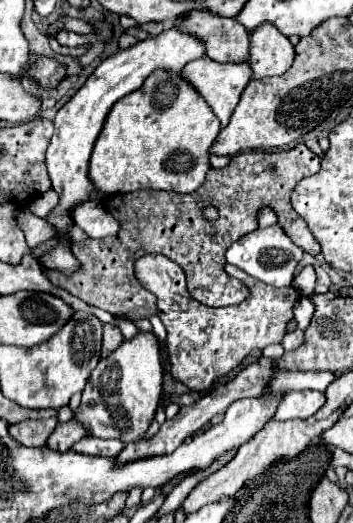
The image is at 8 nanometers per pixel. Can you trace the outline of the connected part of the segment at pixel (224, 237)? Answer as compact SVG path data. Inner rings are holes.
M304 143L286 149L286 151L242 151L230 157L230 163L222 169L210 169L204 185L190 193L170 193L170 191L134 191L134 193L116 193L102 197L104 209L120 223L118 237L108 239L90 239L68 241L74 257L80 267L72 275L58 273L56 269L42 267L44 275L54 287L66 289L74 297L86 301L88 305L110 311L112 315L120 313L132 321L148 319L157 313L156 297L144 289L136 275L134 263L146 253L162 253L174 263L178 263L185 272L188 293L208 305L208 307L226 307L238 305L248 297L248 289L242 281L230 277L224 271L226 249L238 241L242 235L258 227L258 211L270 207L280 217L280 227L290 235L298 247L304 247L310 255L318 255L320 247L316 237L310 233L306 221L298 217L290 205L290 195L296 183L302 177L316 175L320 171L320 157L312 153ZM206 207L218 209L218 219L208 221L204 217ZM188 241L190 251L198 249L202 253L188 255L182 253L184 243Z

